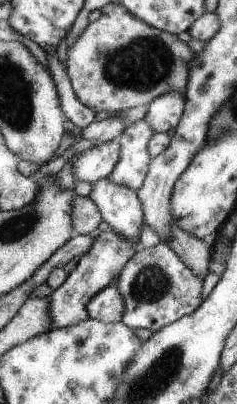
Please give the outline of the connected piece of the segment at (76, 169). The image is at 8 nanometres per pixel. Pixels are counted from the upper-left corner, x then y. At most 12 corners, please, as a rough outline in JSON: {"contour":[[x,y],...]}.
{"contour":[[116,139],[87,149],[72,166],[74,179],[92,184],[117,163]]}

